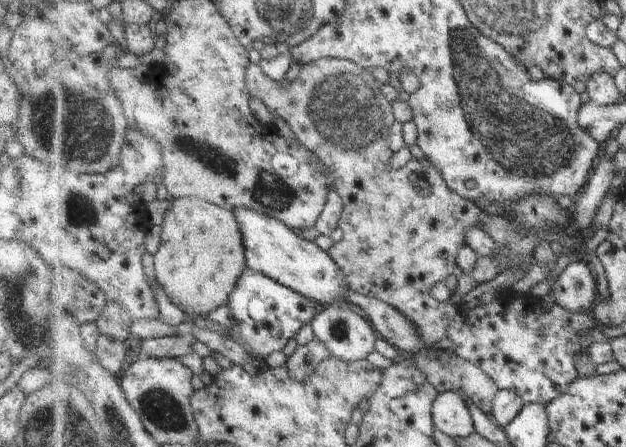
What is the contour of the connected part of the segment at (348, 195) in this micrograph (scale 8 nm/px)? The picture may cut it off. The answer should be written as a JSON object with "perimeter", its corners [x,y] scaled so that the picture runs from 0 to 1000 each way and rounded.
{"perimeter":[[[519,130],[503,141],[486,143],[476,174],[463,188],[447,188],[435,179],[412,148],[399,141],[391,170],[393,197],[403,219],[412,219],[431,255],[452,264],[463,286],[470,286],[478,318],[498,338],[521,369],[529,387],[532,421],[546,441],[550,465],[542,497],[550,530],[534,544],[524,568],[550,606],[551,629],[562,651],[586,664],[597,664],[634,689],[652,709],[668,736],[676,774],[684,783],[655,792],[660,814],[682,843],[701,879],[740,875],[760,908],[786,931],[788,904],[797,881],[797,861],[764,817],[754,814],[725,787],[711,790],[703,779],[703,761],[716,756],[714,738],[727,720],[735,685],[704,678],[688,660],[695,635],[708,633],[728,604],[728,573],[743,548],[743,519],[762,508],[773,479],[757,450],[743,445],[725,430],[708,396],[708,387],[684,356],[657,353],[647,371],[620,380],[620,362],[628,358],[623,331],[623,284],[633,273],[626,255],[626,233],[607,206],[607,183],[593,154],[581,152],[561,134]]]}

